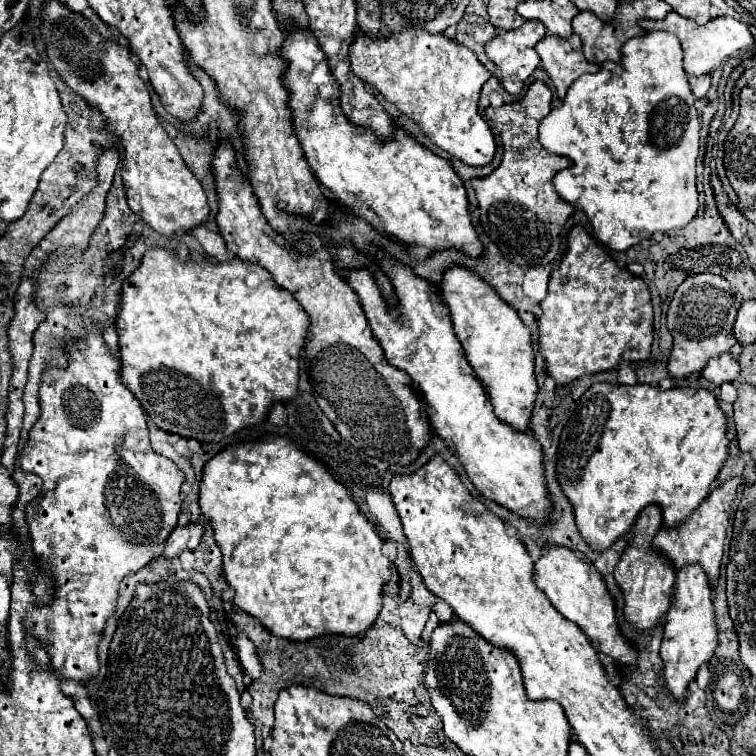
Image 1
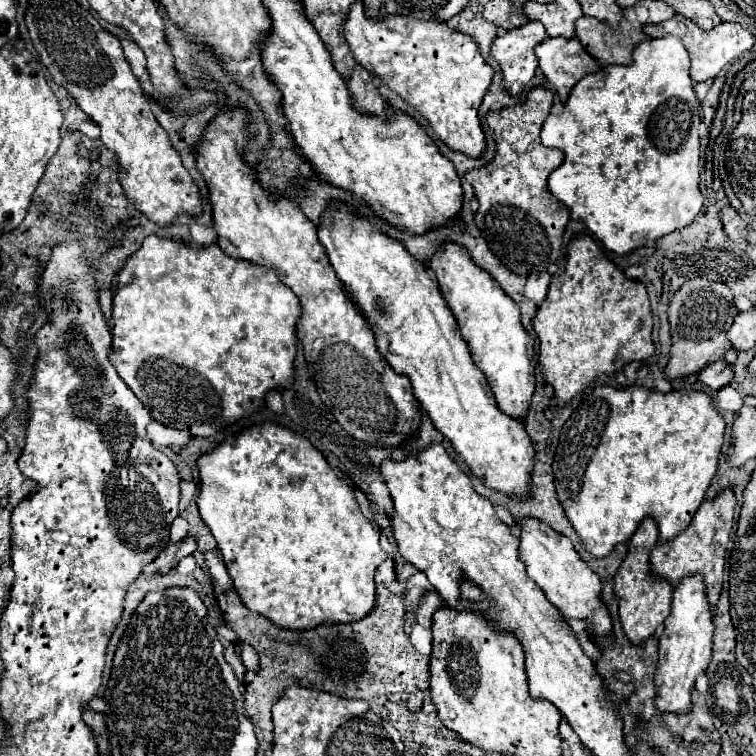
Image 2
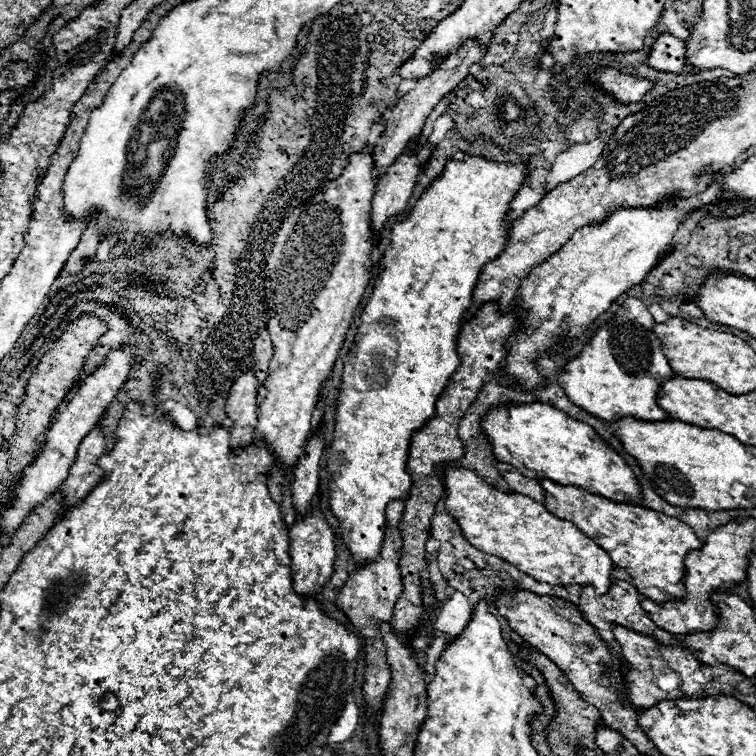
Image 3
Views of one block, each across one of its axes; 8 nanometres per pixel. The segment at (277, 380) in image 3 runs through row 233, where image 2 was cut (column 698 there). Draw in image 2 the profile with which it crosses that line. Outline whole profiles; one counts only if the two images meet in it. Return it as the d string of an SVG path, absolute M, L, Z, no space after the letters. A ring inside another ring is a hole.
M708 278L688 280L672 298L668 306L670 318L670 334L672 334L672 350L670 362L664 368L664 374L670 380L684 378L700 372L702 368L722 360L724 352L730 350L730 342L726 338L728 328L732 326L738 310L734 308L734 294L722 282L714 282Z

